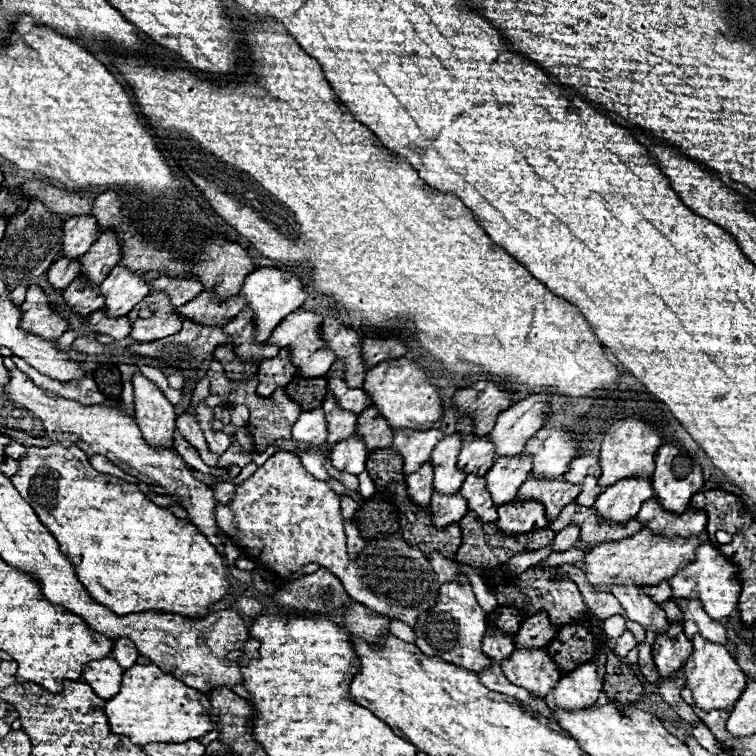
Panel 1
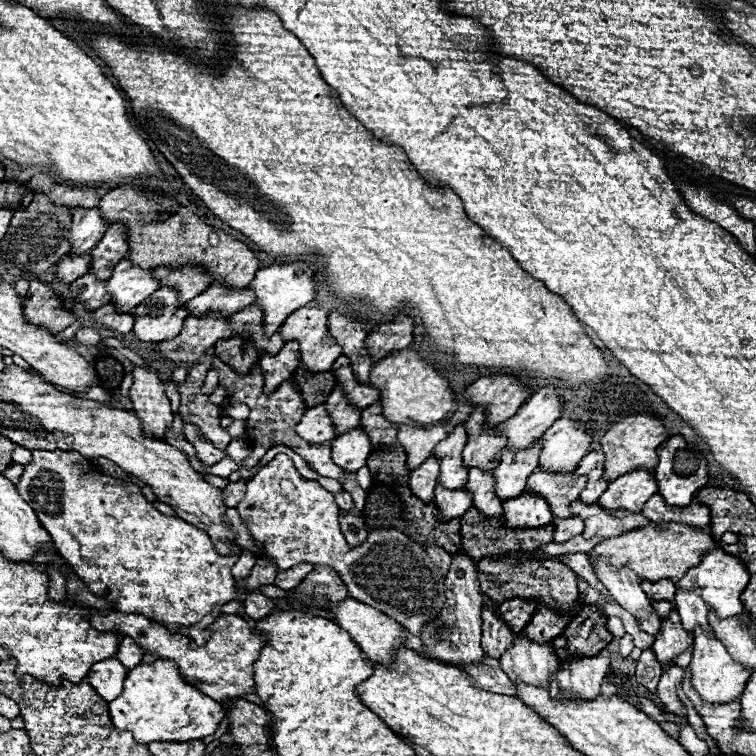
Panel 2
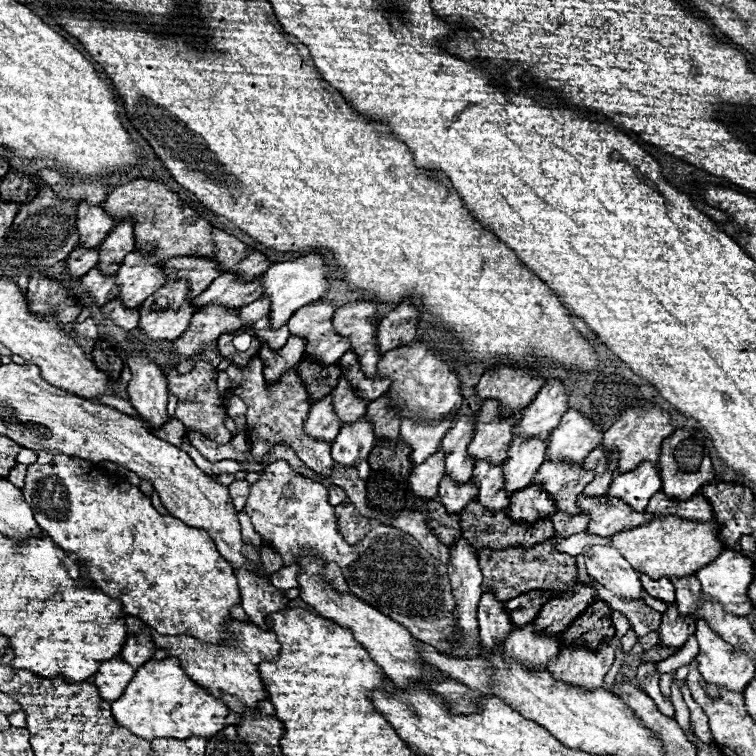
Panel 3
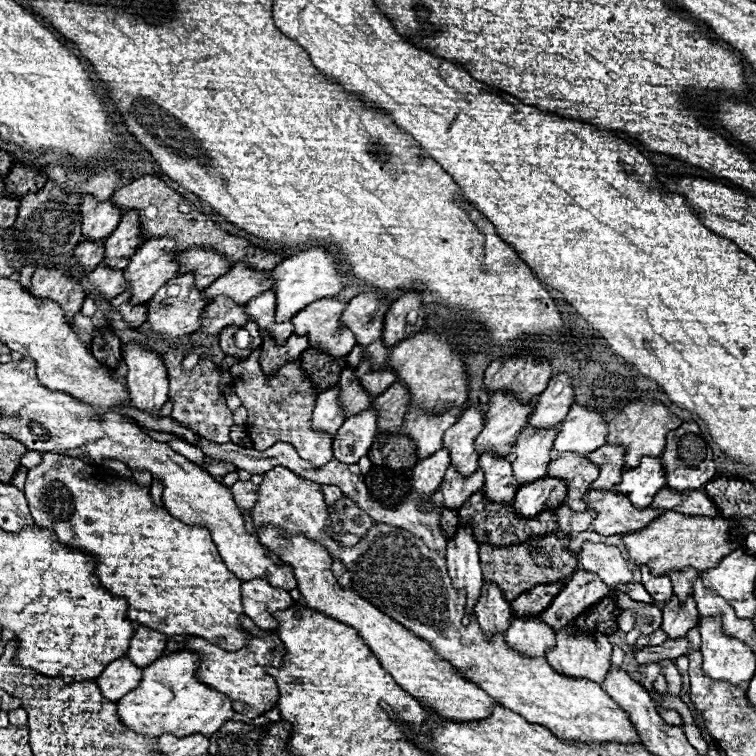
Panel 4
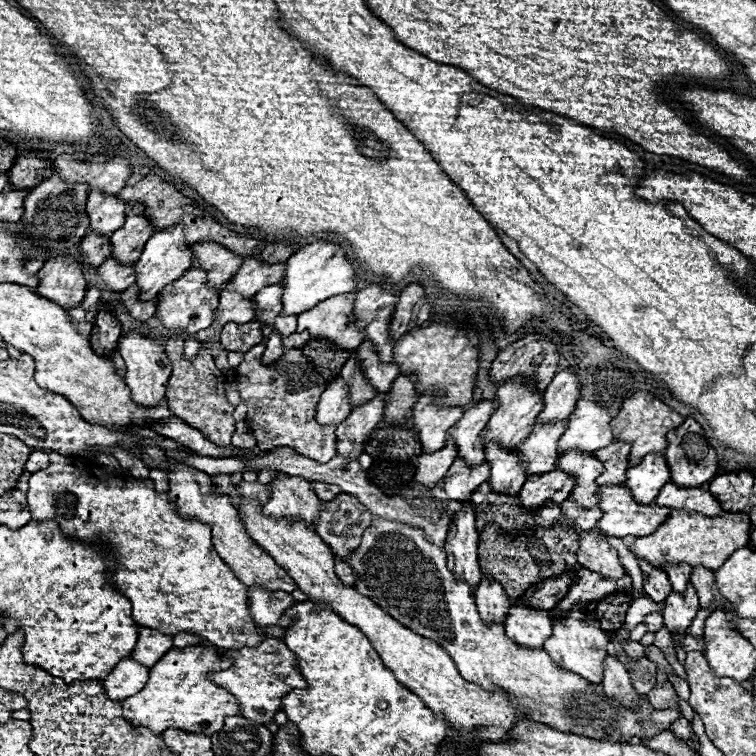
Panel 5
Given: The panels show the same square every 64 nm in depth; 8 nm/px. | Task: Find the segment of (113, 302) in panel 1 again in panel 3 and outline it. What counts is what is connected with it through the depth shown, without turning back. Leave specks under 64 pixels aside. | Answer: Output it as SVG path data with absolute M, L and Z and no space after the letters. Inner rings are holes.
M134 250L126 254L122 268L118 270L118 286L120 298L126 308L140 306L148 296L152 296L158 288L162 288L168 280L164 272L164 264L152 264L146 260L148 250Z

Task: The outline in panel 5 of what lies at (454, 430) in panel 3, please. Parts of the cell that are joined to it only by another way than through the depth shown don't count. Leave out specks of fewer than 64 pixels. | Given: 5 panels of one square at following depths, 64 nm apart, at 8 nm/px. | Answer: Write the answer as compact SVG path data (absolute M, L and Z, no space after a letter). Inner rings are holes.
M482 400L470 406L464 412L462 420L448 430L448 438L456 440L458 444L458 456L462 456L470 466L484 462L484 438L480 432L486 428L486 422L490 420L494 408L496 400Z

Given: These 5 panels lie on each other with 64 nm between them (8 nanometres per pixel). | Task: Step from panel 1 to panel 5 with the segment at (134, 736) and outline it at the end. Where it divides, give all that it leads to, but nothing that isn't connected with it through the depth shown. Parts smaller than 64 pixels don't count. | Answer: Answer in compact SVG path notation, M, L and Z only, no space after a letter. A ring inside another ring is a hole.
M214 646L172 648L156 666L150 668L148 684L138 694L122 700L126 720L158 734L168 728L178 728L212 736L222 728L228 716L236 716L240 712L238 700L208 678L210 672L230 668L230 664L232 660L222 656Z

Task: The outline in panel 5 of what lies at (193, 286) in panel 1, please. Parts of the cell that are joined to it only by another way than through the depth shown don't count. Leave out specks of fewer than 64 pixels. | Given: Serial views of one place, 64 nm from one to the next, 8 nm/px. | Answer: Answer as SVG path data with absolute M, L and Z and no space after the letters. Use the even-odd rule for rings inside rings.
M204 240L192 246L192 252L194 252L194 264L208 272L210 286L220 286L232 280L240 264L244 262L240 260L240 256L228 252L228 248L222 248L222 244L216 244L212 240Z

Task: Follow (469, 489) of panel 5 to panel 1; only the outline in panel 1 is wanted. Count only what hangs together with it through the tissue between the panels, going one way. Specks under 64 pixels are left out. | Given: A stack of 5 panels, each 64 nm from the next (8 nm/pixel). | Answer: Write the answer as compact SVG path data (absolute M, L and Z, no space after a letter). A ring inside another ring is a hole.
M434 492L432 502L430 502L434 526L444 528L452 522L458 522L468 512L466 504L468 502L464 500L464 496L460 496L460 492L456 492L452 496L440 496L440 492Z

